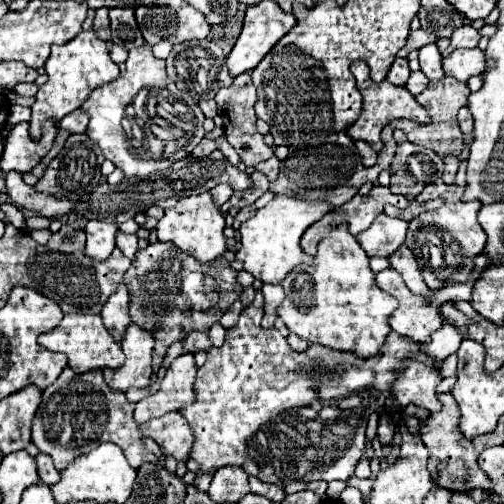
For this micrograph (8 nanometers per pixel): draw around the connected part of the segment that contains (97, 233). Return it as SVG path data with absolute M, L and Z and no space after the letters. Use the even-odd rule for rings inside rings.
M93 219L87 223L87 247L85 253L97 261L103 261L111 255L115 249L115 235L117 235L117 223L105 223L99 219Z

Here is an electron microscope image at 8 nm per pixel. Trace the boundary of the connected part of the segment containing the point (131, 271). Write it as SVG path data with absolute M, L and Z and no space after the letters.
M149 243L141 249L125 273L129 289L129 313L139 325L147 325L155 337L155 353L165 355L173 341L183 339L189 331L209 331L223 311L239 297L243 287L237 283L237 271L225 257L201 263L193 255L179 251L173 243Z

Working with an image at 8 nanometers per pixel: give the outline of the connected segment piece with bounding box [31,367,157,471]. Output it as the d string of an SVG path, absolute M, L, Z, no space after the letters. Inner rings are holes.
M65 367L57 381L43 391L43 399L33 421L31 437L31 441L41 453L51 455L59 471L65 469L75 457L93 451L103 441L119 445L129 465L139 469L143 461L157 461L153 453L143 449L141 439L143 435L133 419L133 405L125 399L125 395L117 389L111 389L99 369L75 373L71 367Z

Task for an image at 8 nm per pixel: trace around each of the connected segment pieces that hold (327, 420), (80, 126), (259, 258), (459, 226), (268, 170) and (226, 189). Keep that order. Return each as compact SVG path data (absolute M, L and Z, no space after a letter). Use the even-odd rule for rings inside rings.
M257 291L255 301L243 307L237 325L227 329L225 343L207 351L207 361L203 367L199 367L195 377L195 401L179 409L195 437L191 459L197 461L197 465L203 465L199 467L197 475L221 467L241 467L249 475L279 487L291 481L347 481L365 449L365 427L369 413L379 411L385 405L385 391L389 395L399 361L419 357L419 345L391 331L379 353L369 359L317 343L297 353L287 345L287 339L275 327L263 329L261 317L263 293Z
M75 109L63 121L59 121L59 129L65 129L69 133L83 133L87 127L87 115L81 109Z
M275 195L263 209L259 209L251 219L247 219L241 227L241 249L237 251L237 259L245 263L245 271L253 273L255 279L263 283L281 283L285 275L299 263L311 263L313 257L307 255L299 241L309 225L319 221L333 209L327 201L307 201L295 195Z
M451 201L443 207L423 213L419 217L421 229L407 231L407 245L415 253L419 267L425 273L425 281L431 287L443 287L451 283L467 283L473 271L473 257L485 249L485 231L477 221L481 201Z
M273 155L271 159L267 159L267 161L259 163L259 165L257 165L257 169L259 169L259 171L263 171L263 173L269 177L269 181L273 181L273 179L277 177L277 173L279 173L279 163L281 163L281 161Z
M217 185L211 189L211 195L213 195L213 201L217 207L221 207L231 197L231 193L233 193L233 189L229 185Z

